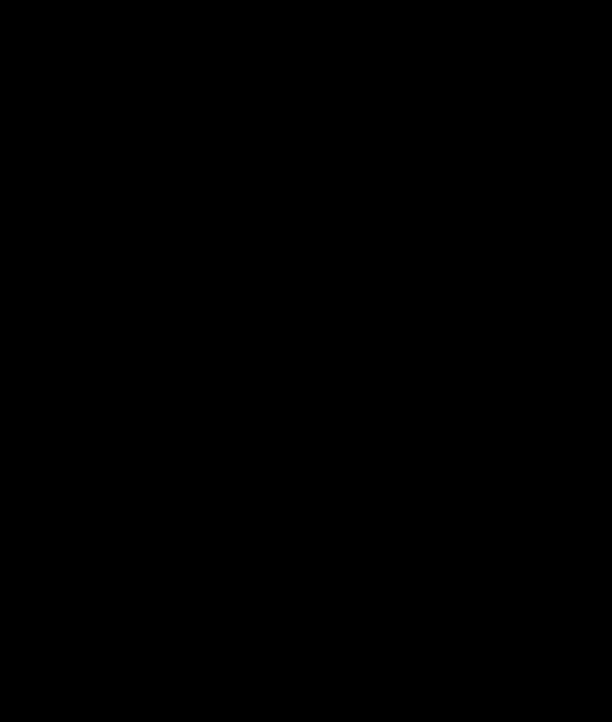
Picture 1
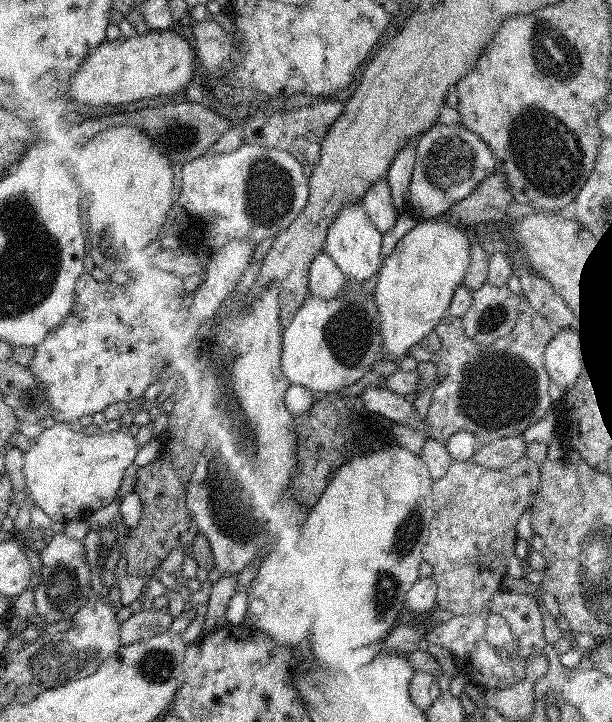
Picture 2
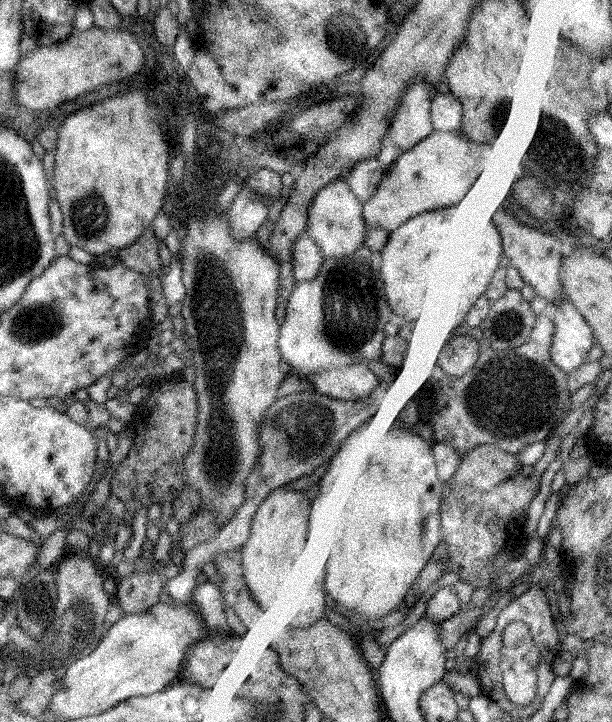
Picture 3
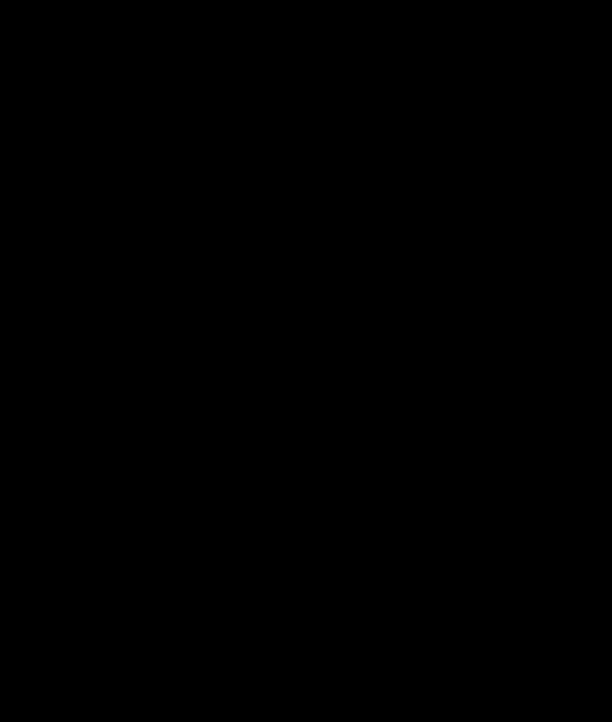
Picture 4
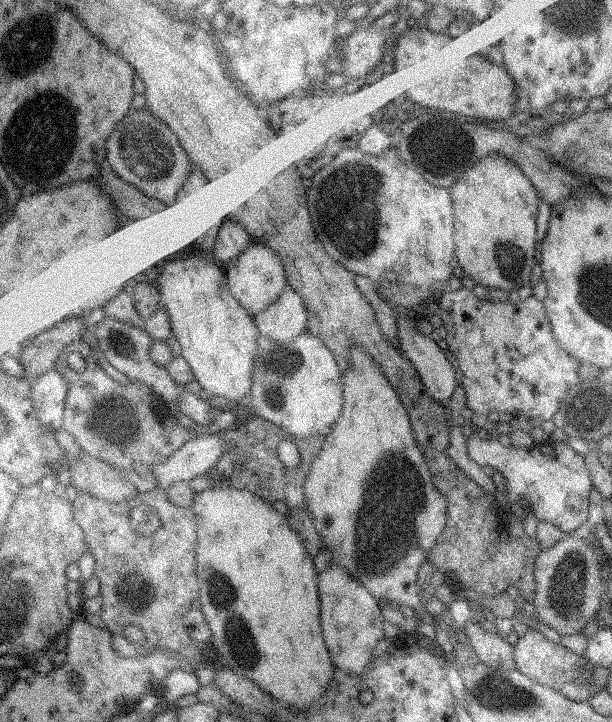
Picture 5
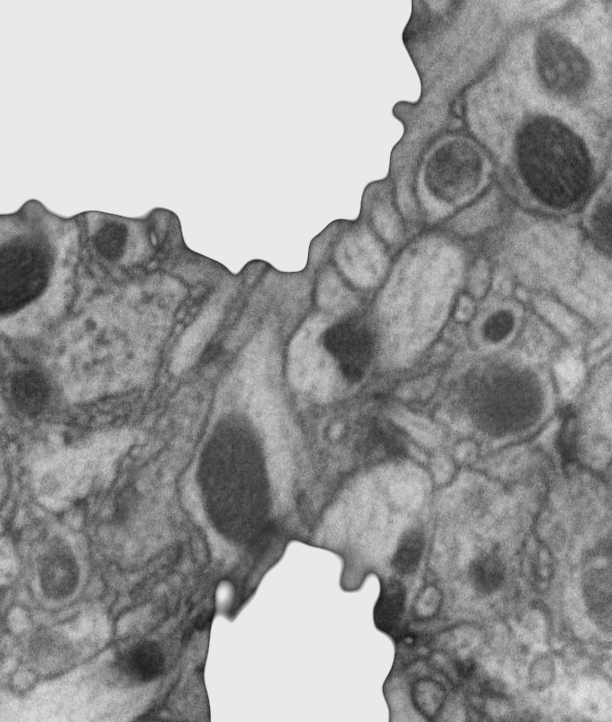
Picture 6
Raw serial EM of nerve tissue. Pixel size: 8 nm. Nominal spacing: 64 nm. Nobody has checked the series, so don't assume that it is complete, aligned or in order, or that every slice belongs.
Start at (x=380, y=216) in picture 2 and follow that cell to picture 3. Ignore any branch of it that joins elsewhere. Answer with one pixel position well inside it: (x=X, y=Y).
(x=366, y=176)

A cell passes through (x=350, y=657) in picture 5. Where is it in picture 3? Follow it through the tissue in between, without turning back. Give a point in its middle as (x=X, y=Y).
(x=274, y=561)

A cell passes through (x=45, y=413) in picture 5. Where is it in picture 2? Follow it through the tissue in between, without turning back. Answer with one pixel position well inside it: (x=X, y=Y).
(x=562, y=359)

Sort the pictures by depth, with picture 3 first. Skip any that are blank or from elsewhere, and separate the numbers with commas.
3, 2, 6, 5

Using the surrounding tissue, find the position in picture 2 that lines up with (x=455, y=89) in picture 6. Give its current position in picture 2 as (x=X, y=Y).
(x=451, y=82)

